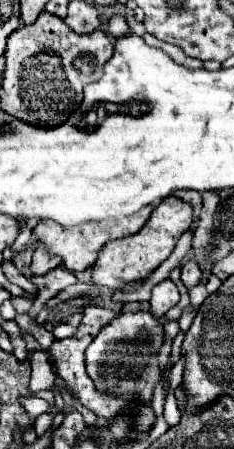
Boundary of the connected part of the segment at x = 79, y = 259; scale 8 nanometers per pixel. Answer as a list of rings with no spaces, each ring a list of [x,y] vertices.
[[[149,205],[149,207],[145,207],[145,209],[141,209],[139,213],[129,215],[129,217],[109,219],[109,221],[89,221],[89,223],[81,223],[81,225],[75,225],[75,227],[69,227],[69,229],[61,227],[61,225],[55,223],[55,221],[41,221],[41,223],[33,229],[33,235],[35,235],[51,253],[57,253],[57,255],[63,259],[63,263],[65,263],[65,267],[67,267],[69,271],[77,273],[77,271],[85,271],[85,269],[89,269],[91,265],[95,265],[97,255],[99,255],[99,249],[101,249],[107,241],[111,241],[111,239],[121,239],[121,237],[127,237],[127,235],[137,233],[137,231],[147,223],[147,219],[149,219],[149,215],[151,215],[151,209],[153,209],[153,207]]]

